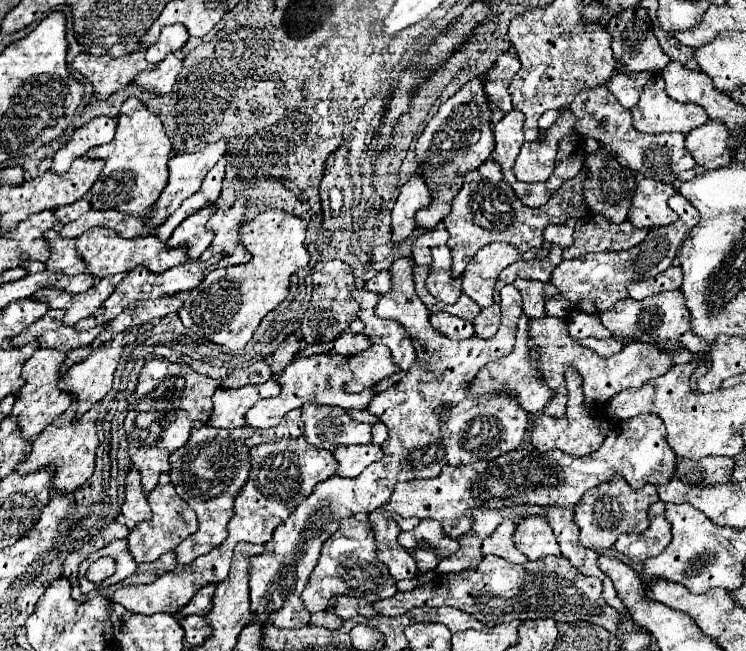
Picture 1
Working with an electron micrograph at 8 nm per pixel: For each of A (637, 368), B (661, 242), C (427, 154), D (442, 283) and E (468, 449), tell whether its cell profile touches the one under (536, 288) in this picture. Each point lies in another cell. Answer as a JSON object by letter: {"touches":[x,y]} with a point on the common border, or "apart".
{"A":{"touches":[538,317]},"B":{"touches":[555,286]},"C":"apart","D":"apart","E":{"touches":[520,296]}}

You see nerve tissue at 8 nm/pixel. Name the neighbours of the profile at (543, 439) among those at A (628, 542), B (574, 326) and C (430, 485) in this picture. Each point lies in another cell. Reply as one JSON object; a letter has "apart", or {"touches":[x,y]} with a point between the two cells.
{"A":"apart","B":"apart","C":{"touches":[570,453]}}

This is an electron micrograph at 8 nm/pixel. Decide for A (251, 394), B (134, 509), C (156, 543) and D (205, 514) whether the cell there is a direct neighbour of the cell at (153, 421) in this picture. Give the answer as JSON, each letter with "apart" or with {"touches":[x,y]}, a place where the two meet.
{"A":{"touches":[212,404]},"B":{"touches":[140,478]},"C":{"touches":[158,481]},"D":{"touches":[183,445]}}

